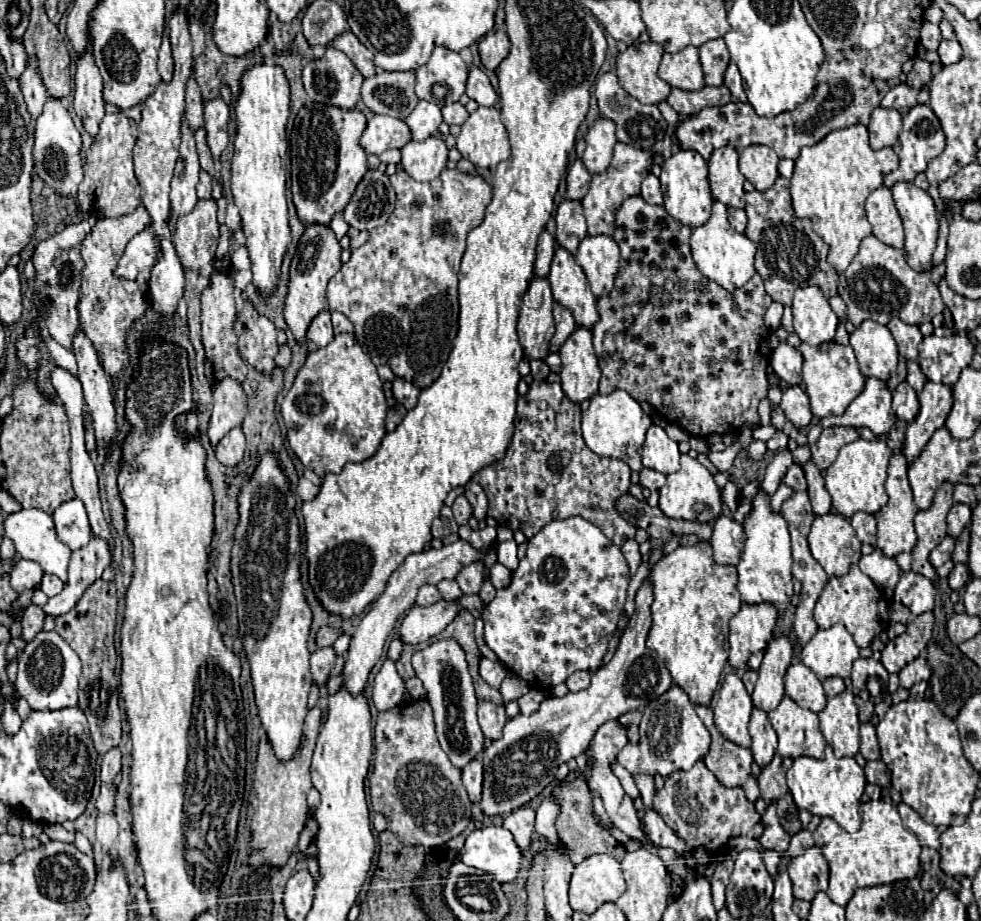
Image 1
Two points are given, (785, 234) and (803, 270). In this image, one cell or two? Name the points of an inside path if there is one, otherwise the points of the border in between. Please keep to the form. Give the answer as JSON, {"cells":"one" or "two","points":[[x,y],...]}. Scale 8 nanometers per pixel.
{"cells":"one","points":[[790,252]]}

